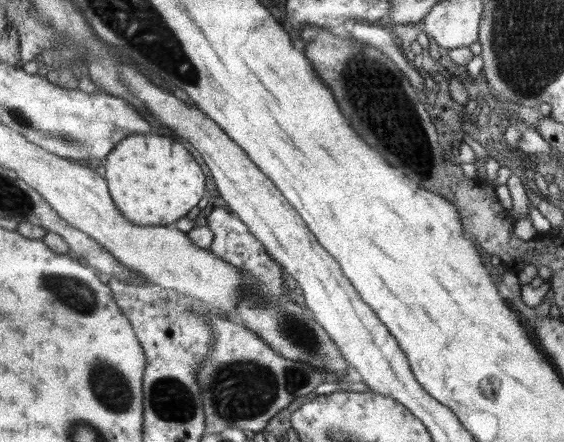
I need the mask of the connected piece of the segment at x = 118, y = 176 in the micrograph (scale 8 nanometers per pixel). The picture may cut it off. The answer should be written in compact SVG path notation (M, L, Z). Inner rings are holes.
M155 132L123 138L103 165L113 203L127 220L141 226L171 226L207 195L205 175L191 153L172 137Z

